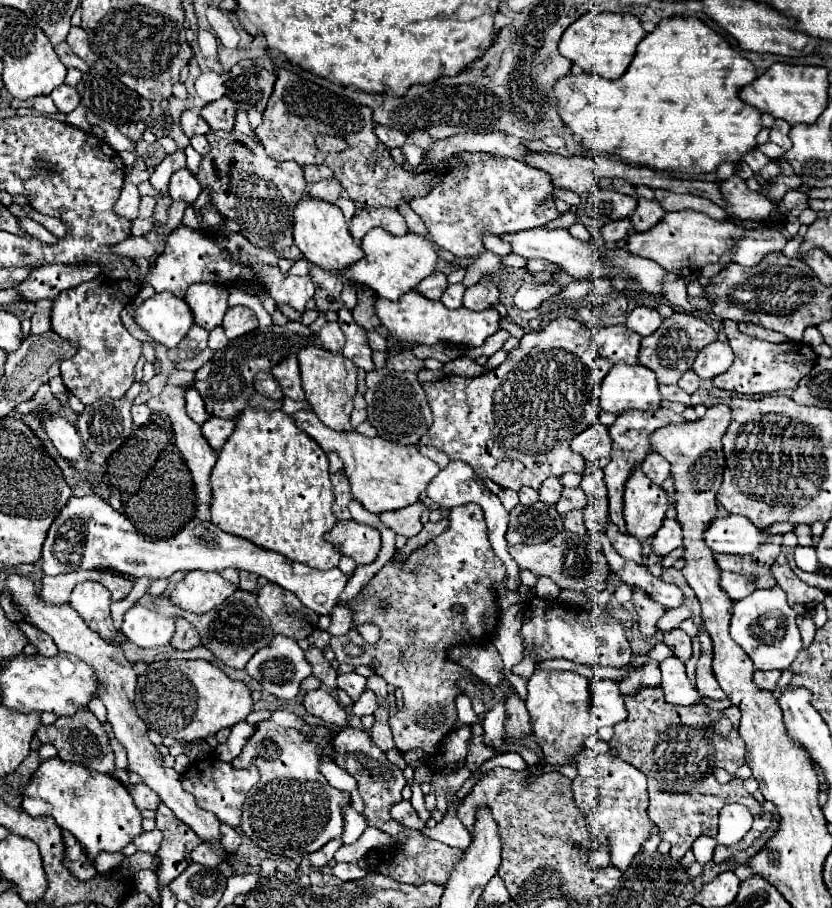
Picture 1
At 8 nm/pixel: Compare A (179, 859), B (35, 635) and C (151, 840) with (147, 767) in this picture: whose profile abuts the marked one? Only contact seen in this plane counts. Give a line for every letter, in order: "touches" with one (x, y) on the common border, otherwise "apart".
A: touches (181, 820)
B: touches (45, 633)
C: apart

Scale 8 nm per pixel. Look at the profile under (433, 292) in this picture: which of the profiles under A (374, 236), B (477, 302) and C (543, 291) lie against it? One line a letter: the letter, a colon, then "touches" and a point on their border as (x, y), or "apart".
A: touches (423, 279)
B: apart
C: apart

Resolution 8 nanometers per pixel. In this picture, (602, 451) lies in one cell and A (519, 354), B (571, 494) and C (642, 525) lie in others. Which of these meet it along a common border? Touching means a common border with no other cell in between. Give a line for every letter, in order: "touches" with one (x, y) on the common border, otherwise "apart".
A: touches (576, 451)
B: apart
C: apart

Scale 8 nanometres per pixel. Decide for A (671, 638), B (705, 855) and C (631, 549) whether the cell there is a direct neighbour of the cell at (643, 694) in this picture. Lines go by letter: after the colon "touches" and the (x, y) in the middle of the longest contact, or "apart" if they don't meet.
A: apart
B: touches (699, 836)
C: apart

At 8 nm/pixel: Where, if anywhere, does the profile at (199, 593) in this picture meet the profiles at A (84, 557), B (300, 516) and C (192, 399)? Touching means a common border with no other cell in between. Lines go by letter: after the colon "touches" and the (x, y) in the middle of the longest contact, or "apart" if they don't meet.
A: touches (204, 570)
B: apart
C: apart

